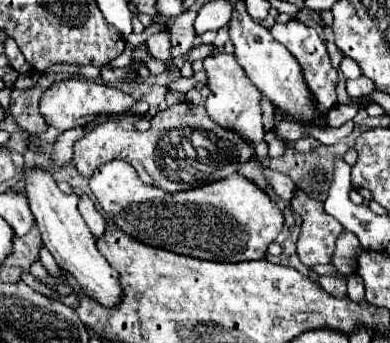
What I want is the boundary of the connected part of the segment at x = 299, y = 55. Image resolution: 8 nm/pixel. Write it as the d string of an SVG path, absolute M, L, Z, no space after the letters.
M291 19L287 23L275 23L273 25L273 37L285 45L291 55L297 59L297 63L301 65L303 69L303 77L305 77L305 83L315 99L315 117L321 119L335 103L337 103L337 95L335 95L335 87L339 83L339 75L337 71L331 67L331 61L329 61L329 55L327 55L327 49L325 49L325 43L321 41L319 33L315 27L309 27L305 25L303 21L297 21L297 19Z

